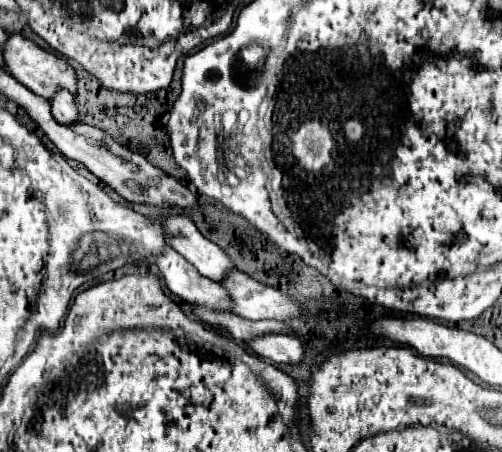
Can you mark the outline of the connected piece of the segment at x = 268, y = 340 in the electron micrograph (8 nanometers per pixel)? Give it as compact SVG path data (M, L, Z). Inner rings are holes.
M288 335L256 337L248 343L248 347L256 355L270 359L274 363L282 363L282 365L298 365L306 357L302 343L296 337L288 337Z

